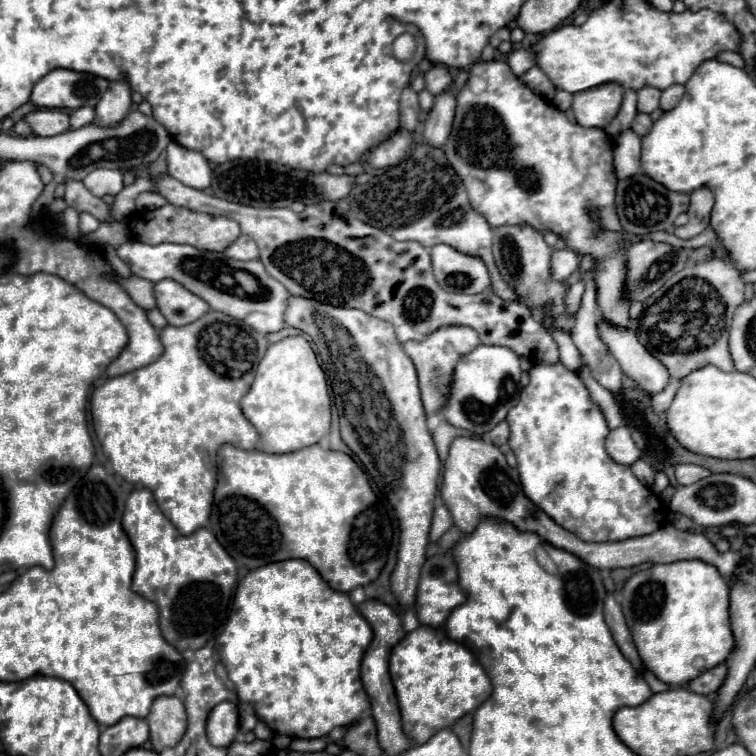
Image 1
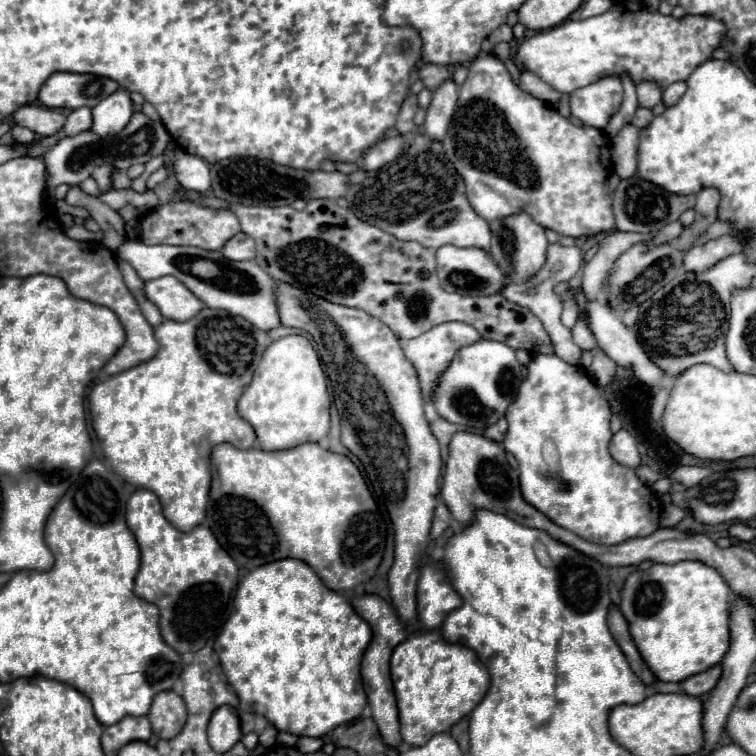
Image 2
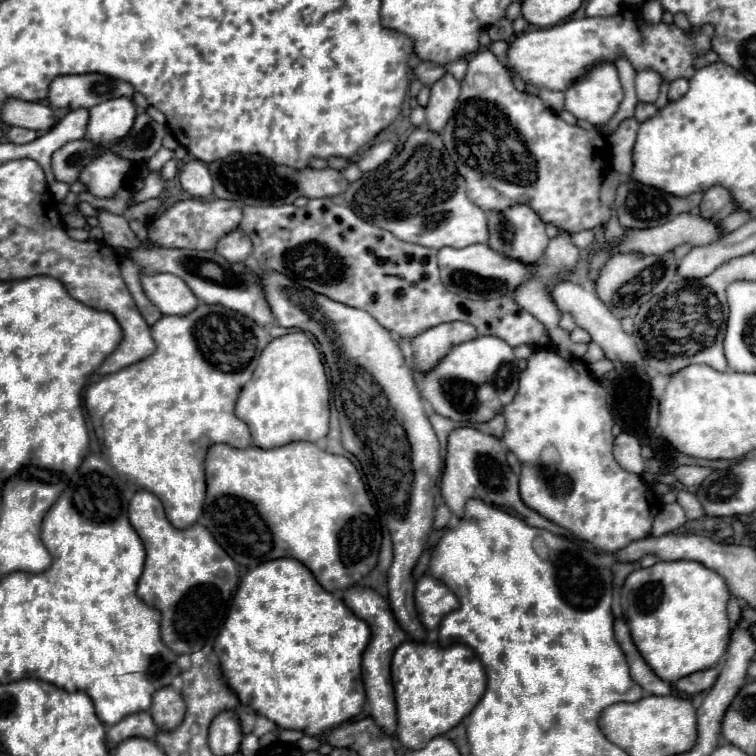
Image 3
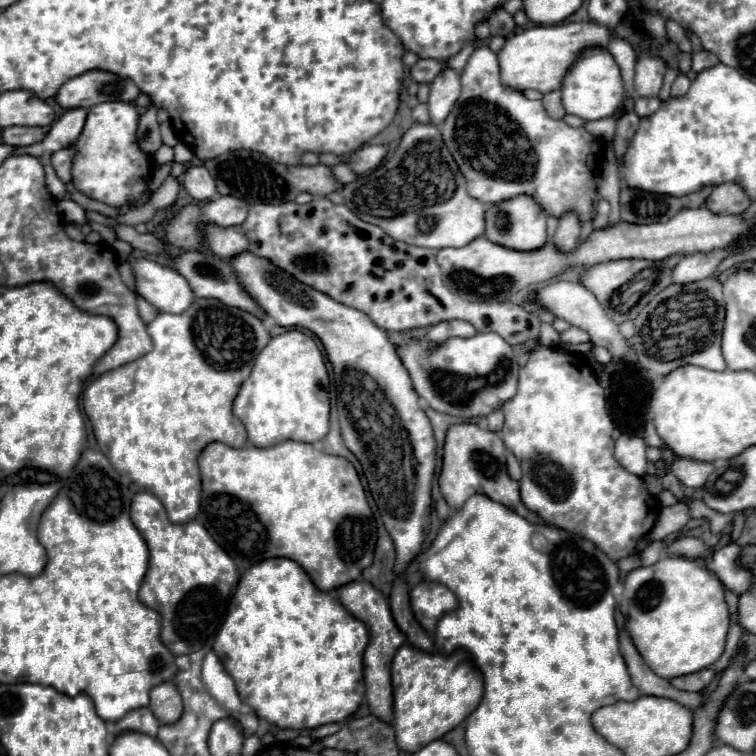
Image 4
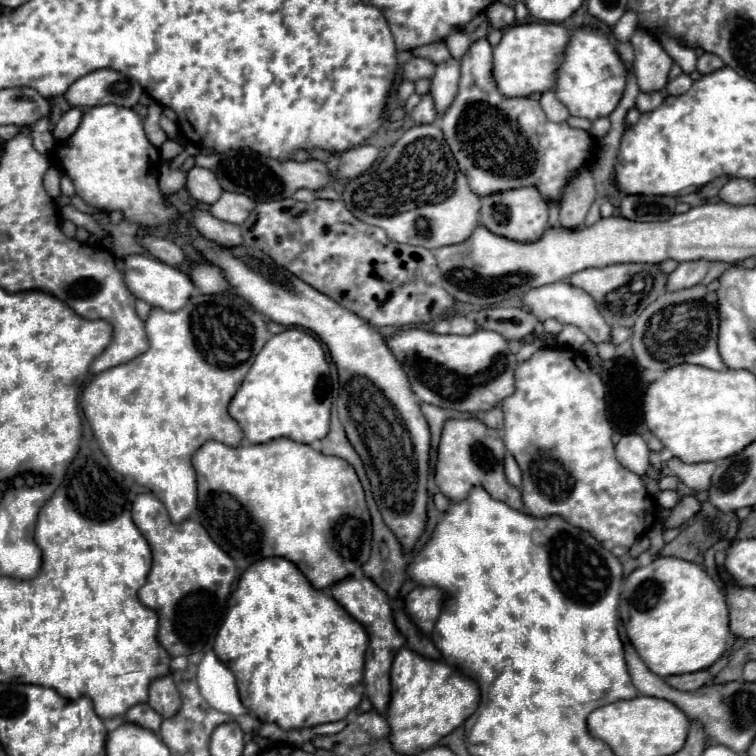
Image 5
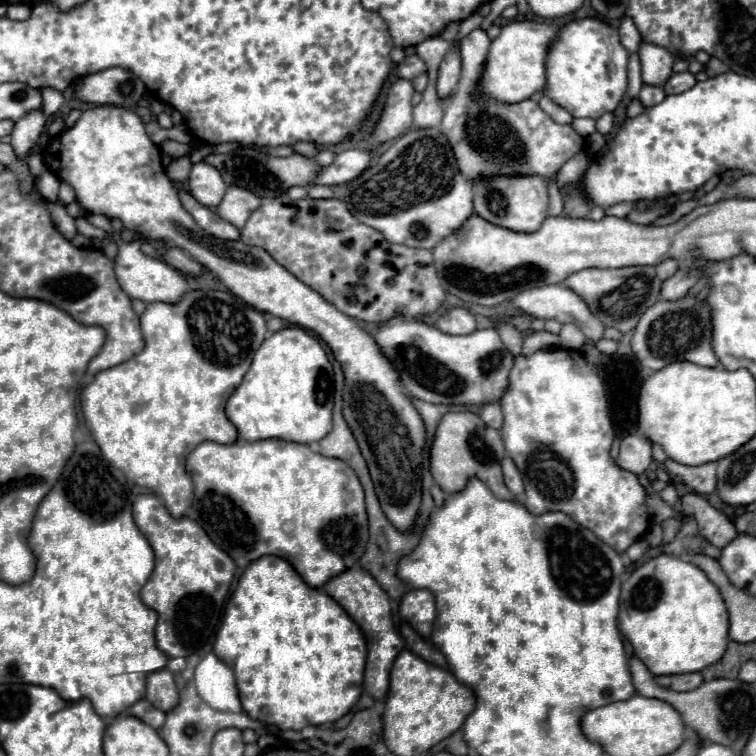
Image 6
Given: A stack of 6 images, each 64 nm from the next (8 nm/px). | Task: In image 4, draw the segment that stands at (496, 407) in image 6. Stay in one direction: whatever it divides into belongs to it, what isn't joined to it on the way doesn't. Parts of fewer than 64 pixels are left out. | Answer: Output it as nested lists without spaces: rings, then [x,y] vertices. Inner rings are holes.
[[[496,410],[496,412],[492,412],[490,416],[486,416],[486,428],[488,428],[488,430],[500,432],[502,426],[504,426],[504,414],[502,414],[502,410]]]

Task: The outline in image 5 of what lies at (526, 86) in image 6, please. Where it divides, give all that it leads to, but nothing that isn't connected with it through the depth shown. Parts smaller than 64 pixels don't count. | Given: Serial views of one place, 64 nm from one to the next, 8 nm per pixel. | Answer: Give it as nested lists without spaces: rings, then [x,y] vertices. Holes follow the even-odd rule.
[[[530,22],[506,28],[500,44],[494,48],[494,76],[500,92],[508,98],[514,98],[552,90],[556,82],[556,70],[562,64],[570,36],[572,28],[546,22]]]

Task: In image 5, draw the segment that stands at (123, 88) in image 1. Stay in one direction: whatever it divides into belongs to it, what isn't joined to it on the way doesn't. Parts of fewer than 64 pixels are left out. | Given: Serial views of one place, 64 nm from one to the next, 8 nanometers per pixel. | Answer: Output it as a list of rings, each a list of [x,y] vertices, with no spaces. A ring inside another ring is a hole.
[[[116,104],[88,108],[80,128],[68,140],[56,144],[54,160],[64,166],[66,176],[74,182],[76,194],[88,204],[108,212],[120,210],[124,218],[136,220],[146,228],[174,222],[174,210],[166,204],[158,186],[158,150],[148,144],[142,118],[132,108]]]

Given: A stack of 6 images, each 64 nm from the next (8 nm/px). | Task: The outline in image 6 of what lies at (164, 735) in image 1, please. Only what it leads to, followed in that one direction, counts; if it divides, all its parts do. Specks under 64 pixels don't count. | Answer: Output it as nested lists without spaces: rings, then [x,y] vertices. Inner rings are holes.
[[[170,670],[148,674],[146,700],[162,712],[170,712],[178,704],[178,688]]]

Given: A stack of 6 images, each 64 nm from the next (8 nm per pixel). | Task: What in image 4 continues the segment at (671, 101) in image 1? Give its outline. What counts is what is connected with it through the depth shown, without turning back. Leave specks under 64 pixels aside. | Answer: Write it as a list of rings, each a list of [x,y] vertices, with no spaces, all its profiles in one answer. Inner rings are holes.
[[[678,74],[678,78],[676,78],[674,84],[672,84],[672,96],[674,96],[674,98],[684,96],[684,94],[688,92],[688,88],[690,88],[690,80],[688,80],[688,76]]]

